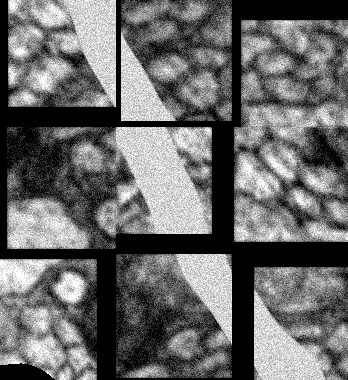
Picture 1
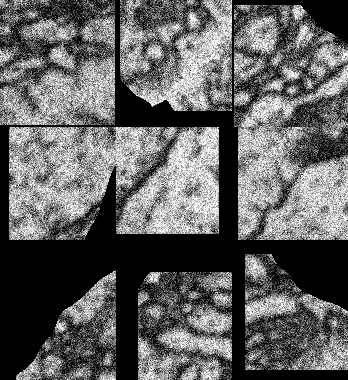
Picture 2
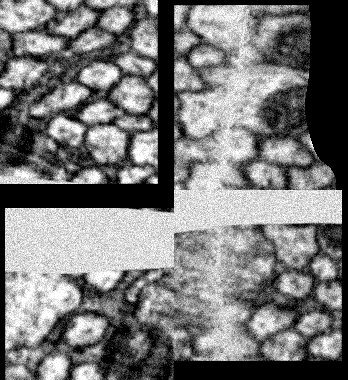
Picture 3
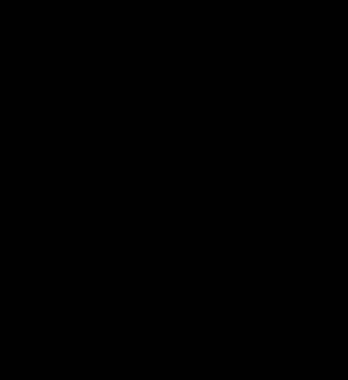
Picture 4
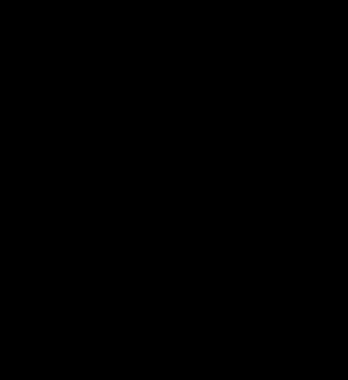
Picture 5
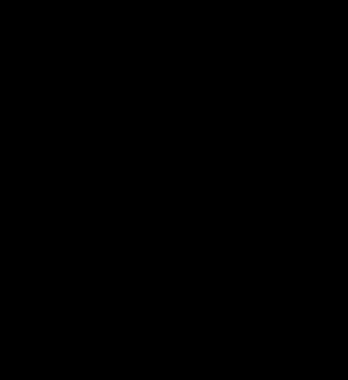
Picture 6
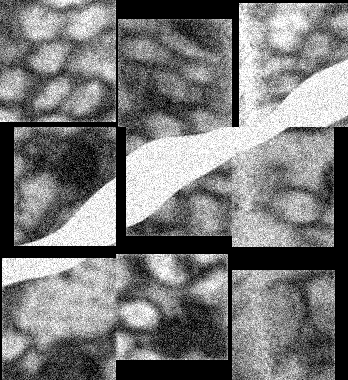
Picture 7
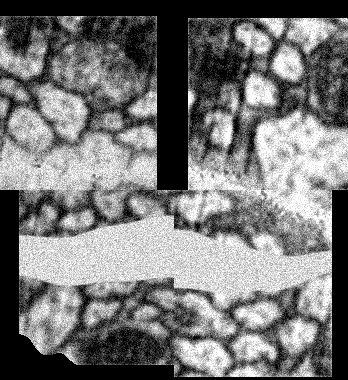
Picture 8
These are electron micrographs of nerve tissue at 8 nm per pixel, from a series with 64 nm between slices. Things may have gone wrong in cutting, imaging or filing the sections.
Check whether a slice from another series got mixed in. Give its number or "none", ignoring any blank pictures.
2

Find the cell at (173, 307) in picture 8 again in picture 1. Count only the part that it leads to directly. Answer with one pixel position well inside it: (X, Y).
(162, 30)

